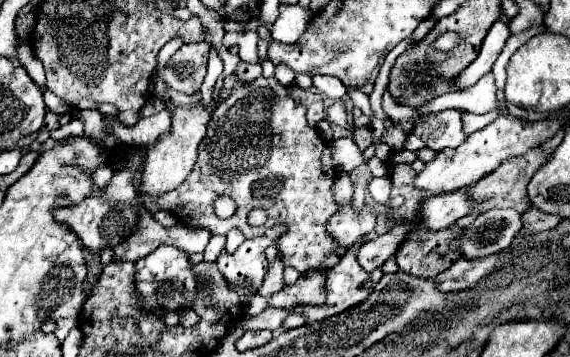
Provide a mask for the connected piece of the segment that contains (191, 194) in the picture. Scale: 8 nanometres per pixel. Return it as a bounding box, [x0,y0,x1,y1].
[145,74,341,274]

